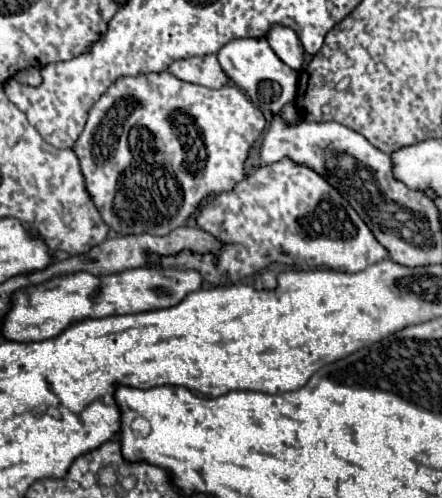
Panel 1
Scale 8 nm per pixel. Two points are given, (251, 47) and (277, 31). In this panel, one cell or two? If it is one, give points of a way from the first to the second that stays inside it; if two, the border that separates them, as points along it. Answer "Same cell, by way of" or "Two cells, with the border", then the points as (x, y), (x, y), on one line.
Two cells, with the border (265, 37), (272, 50), (279, 55), (280, 60), (290, 68), (298, 71)

